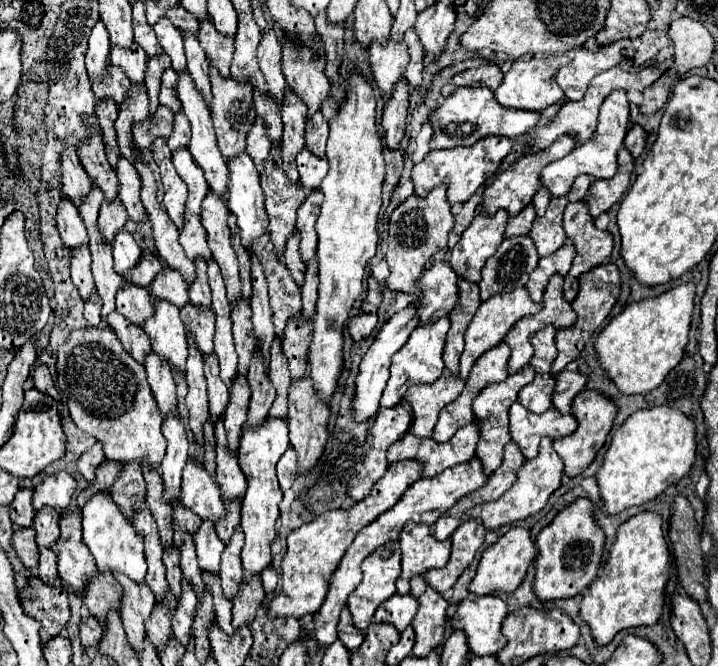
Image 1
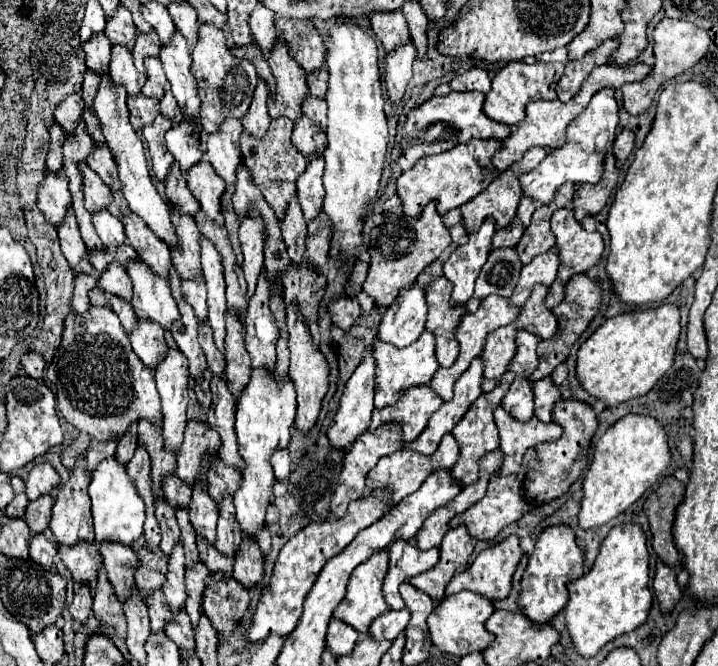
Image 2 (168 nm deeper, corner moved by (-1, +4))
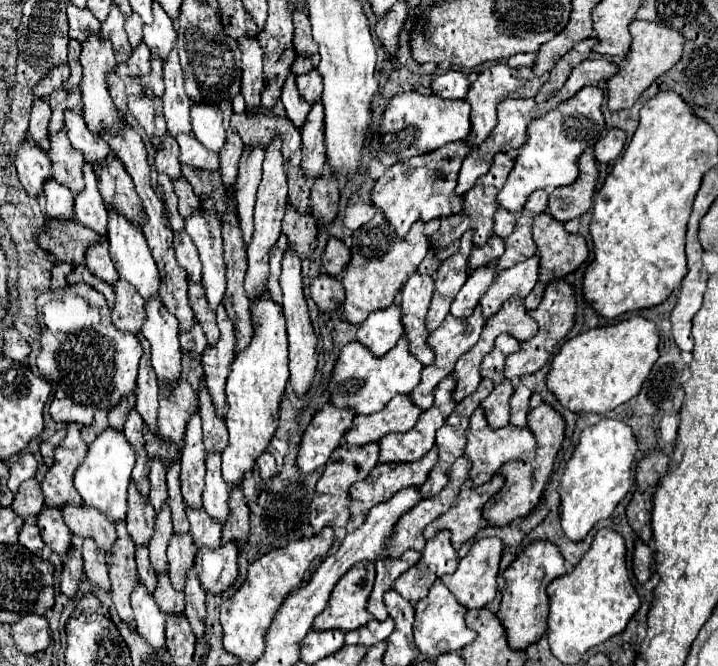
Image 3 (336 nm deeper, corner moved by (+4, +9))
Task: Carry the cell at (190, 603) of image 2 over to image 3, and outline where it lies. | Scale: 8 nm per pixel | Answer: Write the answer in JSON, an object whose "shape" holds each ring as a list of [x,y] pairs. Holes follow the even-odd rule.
{"shape":[[[191,534],[187,536],[173,536],[171,544],[167,548],[167,558],[169,558],[169,578],[171,584],[177,592],[185,590],[187,582],[187,572],[193,568],[197,548],[191,540]]]}

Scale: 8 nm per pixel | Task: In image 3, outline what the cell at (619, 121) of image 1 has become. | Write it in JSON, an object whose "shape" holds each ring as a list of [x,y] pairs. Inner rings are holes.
{"shape":[[[585,86],[579,90],[579,94],[575,94],[575,98],[559,104],[559,108],[547,112],[547,116],[541,116],[539,120],[531,122],[529,128],[529,138],[527,144],[523,144],[523,148],[517,154],[517,162],[507,178],[507,184],[503,186],[503,190],[499,192],[499,206],[511,210],[511,212],[521,212],[527,198],[541,188],[557,188],[557,186],[565,186],[565,184],[573,184],[579,178],[579,156],[587,150],[593,148],[595,142],[599,140],[601,132],[605,132],[605,118],[601,112],[601,104],[603,104],[605,96],[603,90],[599,86]]]}

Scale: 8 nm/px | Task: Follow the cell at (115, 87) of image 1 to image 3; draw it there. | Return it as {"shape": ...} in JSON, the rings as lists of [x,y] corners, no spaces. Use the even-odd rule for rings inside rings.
{"shape":[[[69,2],[67,18],[69,18],[69,38],[83,44],[83,40],[87,40],[91,34],[99,34],[101,22],[89,10],[79,10]]]}

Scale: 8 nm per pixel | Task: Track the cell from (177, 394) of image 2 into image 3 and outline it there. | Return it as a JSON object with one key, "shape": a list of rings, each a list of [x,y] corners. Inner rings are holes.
{"shape":[[[153,296],[151,300],[147,300],[145,310],[147,310],[147,322],[143,324],[141,332],[151,344],[151,366],[155,368],[159,384],[173,386],[181,378],[181,346],[179,346],[177,320],[163,308],[163,304],[159,304],[159,296]]]}

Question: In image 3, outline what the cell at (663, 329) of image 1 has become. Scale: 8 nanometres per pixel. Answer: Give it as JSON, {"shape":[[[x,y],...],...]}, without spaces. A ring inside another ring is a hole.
{"shape":[[[637,314],[627,320],[621,320],[617,324],[583,330],[579,336],[567,340],[561,346],[559,354],[553,358],[551,372],[547,376],[547,386],[559,398],[559,402],[573,412],[605,414],[639,394],[653,364],[659,360],[659,340],[661,340],[661,334],[659,334],[657,324],[653,320],[647,320]]]}

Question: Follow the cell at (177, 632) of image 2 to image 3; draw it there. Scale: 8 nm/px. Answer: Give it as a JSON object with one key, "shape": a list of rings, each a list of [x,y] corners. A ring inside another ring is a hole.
{"shape":[[[157,574],[157,588],[153,592],[153,598],[155,598],[159,610],[165,612],[167,616],[169,614],[181,614],[185,610],[185,602],[183,602],[185,596],[183,596],[183,592],[173,590],[167,574],[163,574],[163,576]]]}

